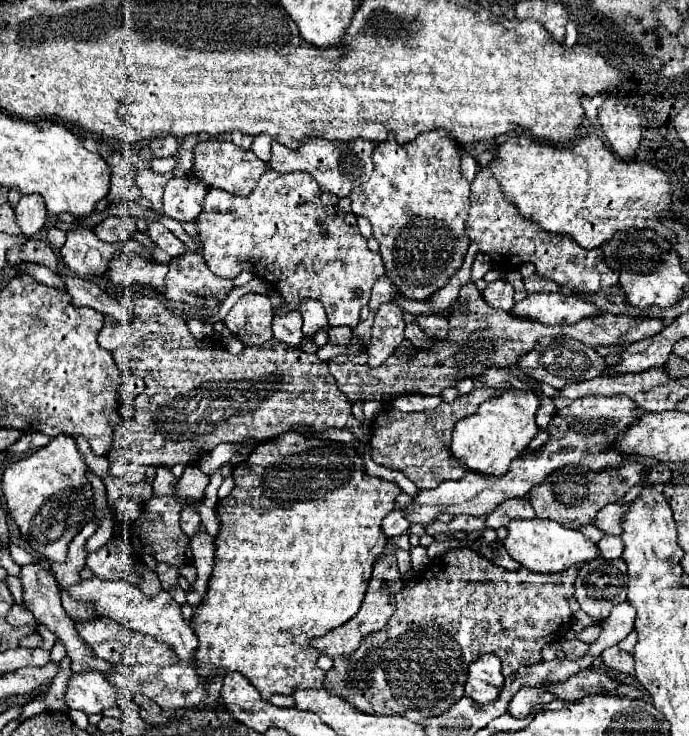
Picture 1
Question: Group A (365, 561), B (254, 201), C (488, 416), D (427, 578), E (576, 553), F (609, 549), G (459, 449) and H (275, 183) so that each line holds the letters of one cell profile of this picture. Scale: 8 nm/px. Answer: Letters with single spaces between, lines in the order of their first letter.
A
B H
C G
D
E
F

